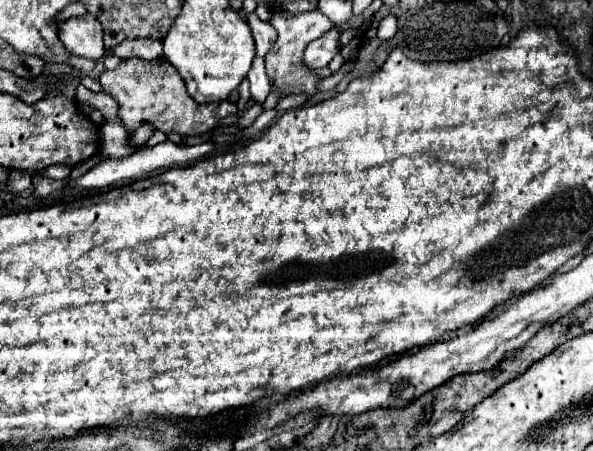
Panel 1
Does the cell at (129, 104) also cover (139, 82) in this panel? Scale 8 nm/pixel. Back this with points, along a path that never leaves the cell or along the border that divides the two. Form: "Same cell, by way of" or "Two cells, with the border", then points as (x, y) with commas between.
Same cell, by way of (140, 93)

